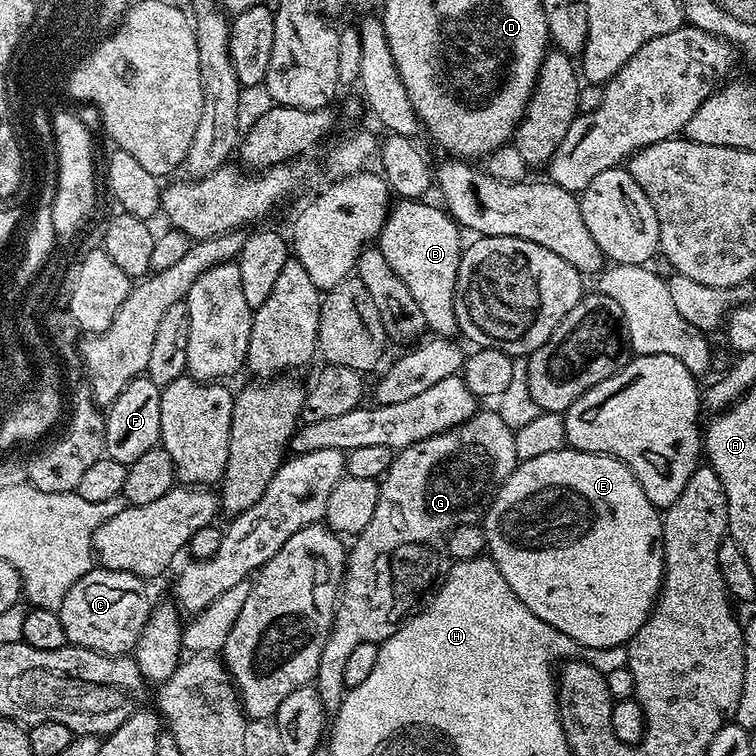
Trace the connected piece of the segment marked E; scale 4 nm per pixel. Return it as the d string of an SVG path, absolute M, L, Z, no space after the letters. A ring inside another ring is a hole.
M565 446L536 458L521 460L492 497L487 512L482 517L484 543L487 555L502 570L502 578L514 590L516 597L527 608L534 610L542 622L550 622L554 630L562 630L581 649L609 648L624 646L632 635L648 621L652 609L656 607L656 597L660 594L660 583L664 581L664 521L661 509L655 508L646 498L646 490L634 478L634 474L620 460L612 456L599 456L596 452L579 452L577 448Z

